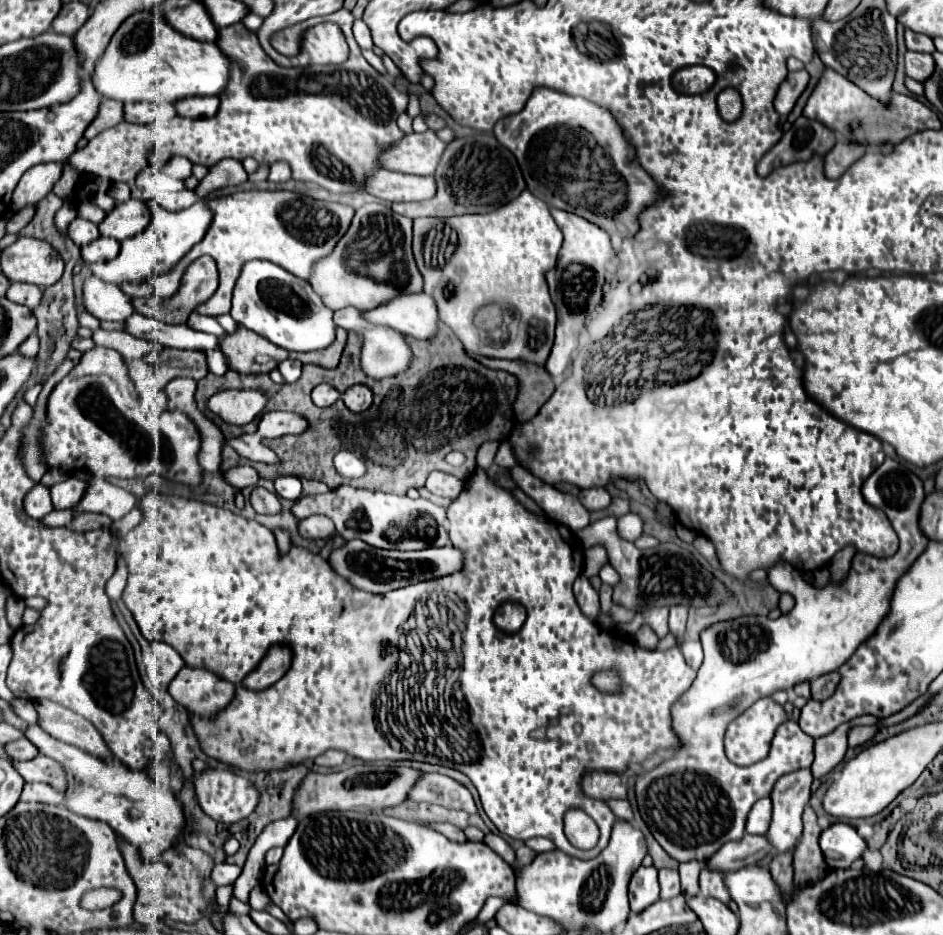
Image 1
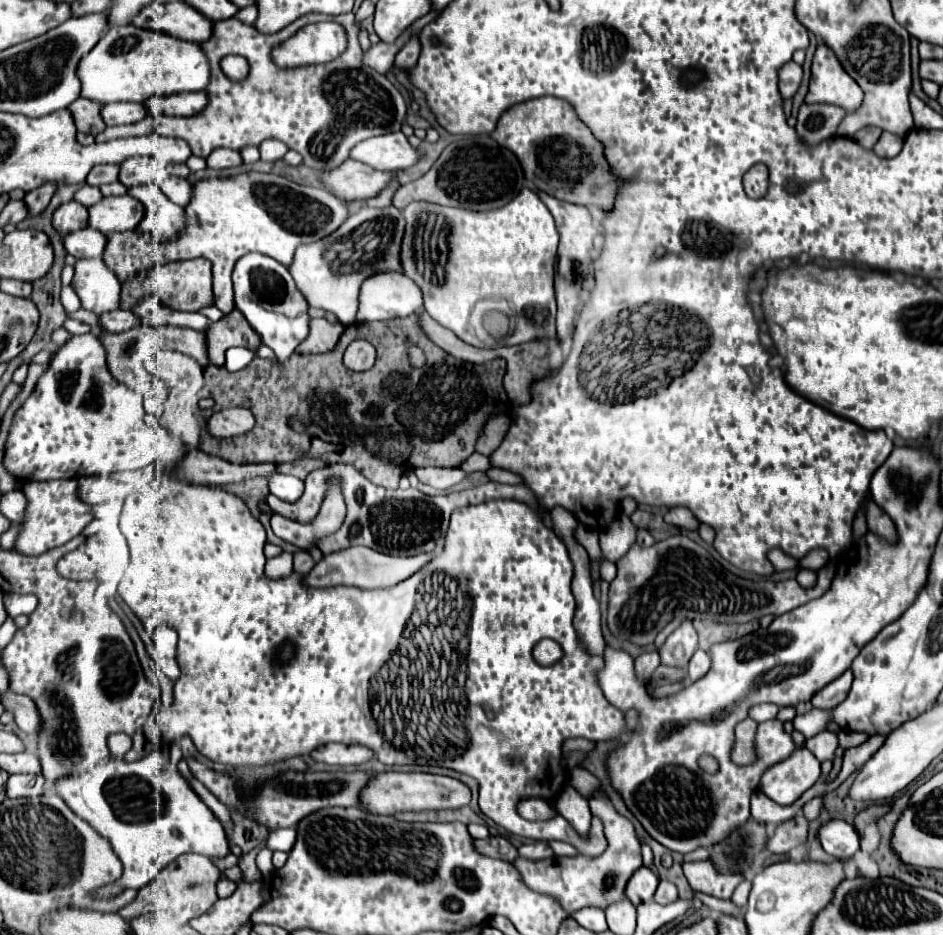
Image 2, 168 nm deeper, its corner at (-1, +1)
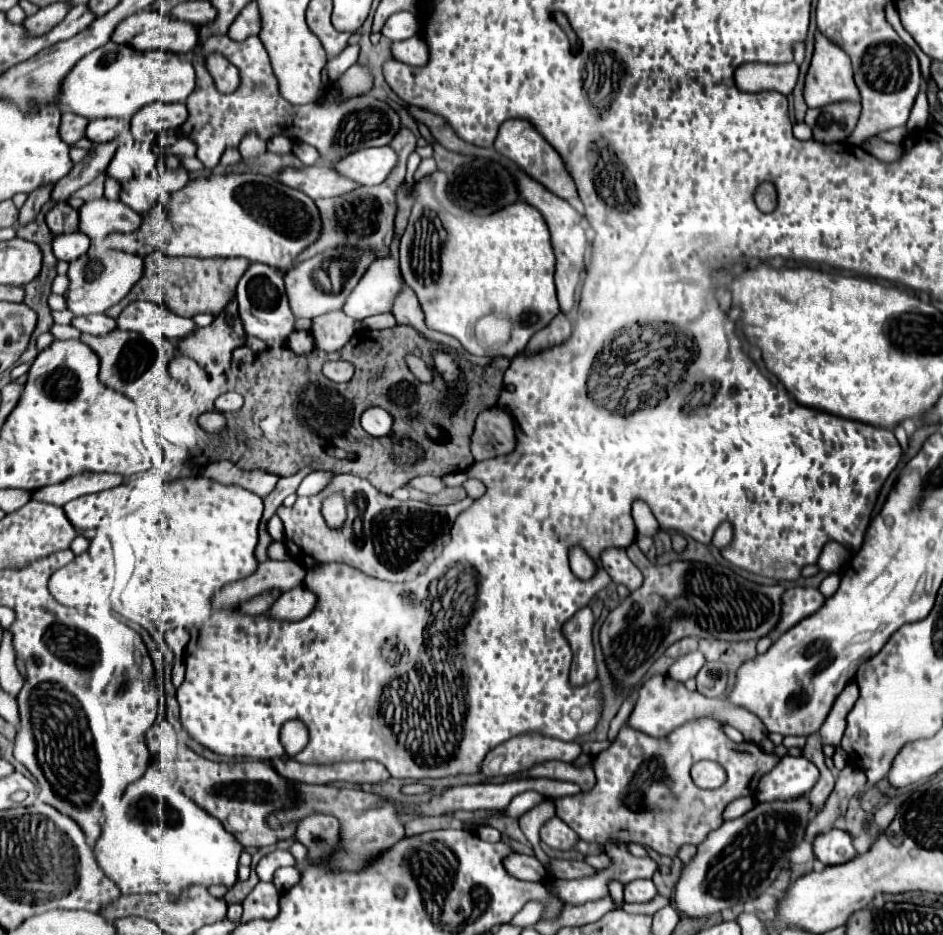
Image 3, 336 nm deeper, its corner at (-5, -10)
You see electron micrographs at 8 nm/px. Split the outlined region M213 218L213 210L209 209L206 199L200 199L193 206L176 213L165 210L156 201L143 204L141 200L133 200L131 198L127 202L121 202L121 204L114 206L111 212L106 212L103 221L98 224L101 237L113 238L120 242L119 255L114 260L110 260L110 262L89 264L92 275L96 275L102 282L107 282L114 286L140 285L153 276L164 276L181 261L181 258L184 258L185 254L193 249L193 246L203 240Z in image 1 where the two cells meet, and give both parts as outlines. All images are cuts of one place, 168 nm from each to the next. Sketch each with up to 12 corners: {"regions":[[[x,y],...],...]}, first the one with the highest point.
{"regions":[[[131,198],[106,212],[101,237],[121,243],[143,232],[148,204]],[[206,199],[176,213],[150,201],[149,226],[114,260],[89,264],[114,286],[164,276],[203,240]]]}

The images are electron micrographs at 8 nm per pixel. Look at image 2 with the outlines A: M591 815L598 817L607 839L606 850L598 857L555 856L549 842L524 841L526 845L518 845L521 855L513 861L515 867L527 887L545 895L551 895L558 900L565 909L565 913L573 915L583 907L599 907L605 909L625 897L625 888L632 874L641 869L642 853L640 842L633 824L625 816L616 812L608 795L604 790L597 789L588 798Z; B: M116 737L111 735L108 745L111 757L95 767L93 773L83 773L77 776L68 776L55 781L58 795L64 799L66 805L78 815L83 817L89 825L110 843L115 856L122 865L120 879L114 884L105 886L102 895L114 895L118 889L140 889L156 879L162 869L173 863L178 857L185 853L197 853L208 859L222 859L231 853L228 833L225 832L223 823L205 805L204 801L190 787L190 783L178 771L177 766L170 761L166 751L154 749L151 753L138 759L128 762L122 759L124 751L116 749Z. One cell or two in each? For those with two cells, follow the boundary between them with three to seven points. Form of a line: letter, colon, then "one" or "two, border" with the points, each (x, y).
A: two, border (520, 856), (530, 860), (554, 856)
B: one

